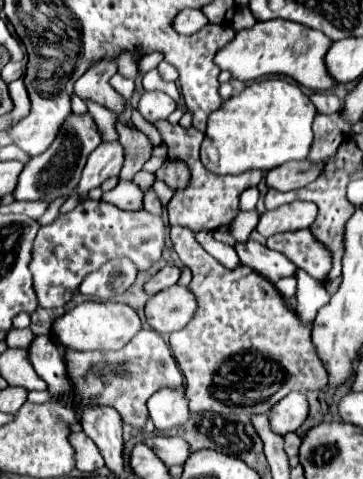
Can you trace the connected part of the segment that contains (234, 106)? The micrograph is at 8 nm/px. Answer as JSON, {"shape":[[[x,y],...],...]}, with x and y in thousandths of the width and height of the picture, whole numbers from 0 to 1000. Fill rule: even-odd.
{"shape":[[[777,163],[711,167],[579,238],[551,313],[556,342],[590,363],[661,363],[694,351],[738,359],[793,334],[843,334],[865,288],[865,242],[871,221],[815,175]]]}

